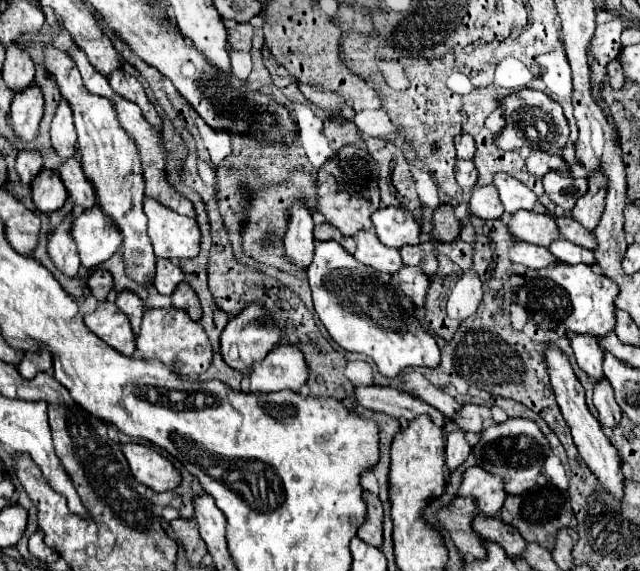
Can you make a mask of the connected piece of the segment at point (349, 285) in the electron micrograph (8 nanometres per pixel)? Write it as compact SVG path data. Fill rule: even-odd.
M316 241L314 261L306 273L314 309L330 337L346 351L370 357L380 375L396 377L406 367L436 367L440 363L436 341L424 333L414 313L416 307L424 305L430 281L418 267L402 267L398 275L392 275L392 283L404 293L402 295L390 285L388 273L378 273L372 267L362 265L336 241Z

